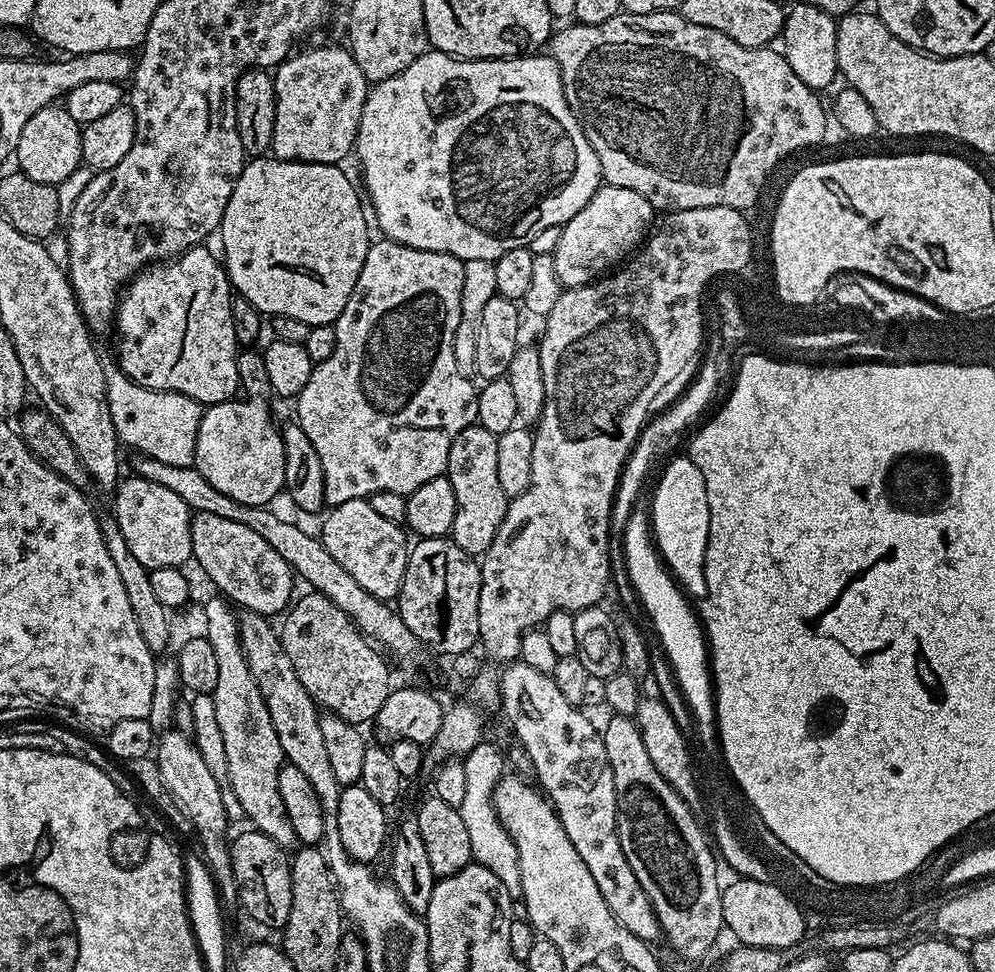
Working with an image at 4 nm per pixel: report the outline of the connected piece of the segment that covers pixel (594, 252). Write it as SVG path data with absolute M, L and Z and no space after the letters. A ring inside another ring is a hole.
M604 184L560 229L558 246L552 251L554 270L564 288L577 288L599 280L609 270L627 261L641 247L653 227L654 209L634 190ZM620 260L620 261L619 261Z

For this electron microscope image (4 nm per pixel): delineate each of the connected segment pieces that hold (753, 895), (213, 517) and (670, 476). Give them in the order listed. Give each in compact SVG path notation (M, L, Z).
M736 878L733 884L723 885L722 918L725 929L737 936L746 947L768 947L789 950L806 933L803 914L793 897L779 884L767 884L761 880Z
M198 512L192 517L190 538L195 563L200 563L201 570L212 579L216 587L213 589L237 609L275 618L293 603L294 573L291 566L274 546L270 546L270 542L254 534L250 526L230 522L230 518L218 518L218 514Z
M691 457L676 458L665 468L654 492L650 522L655 547L671 575L691 599L704 599L707 595L704 564L709 540L709 503L702 472Z

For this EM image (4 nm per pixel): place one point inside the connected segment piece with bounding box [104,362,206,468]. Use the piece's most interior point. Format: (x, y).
(164, 425)

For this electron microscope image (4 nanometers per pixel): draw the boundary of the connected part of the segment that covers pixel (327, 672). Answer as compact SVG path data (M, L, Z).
M308 590L305 593L287 609L284 625L278 628L286 658L290 658L294 674L298 674L298 682L306 686L306 694L310 694L323 711L333 712L357 726L364 726L367 720L368 723L375 721L378 710L382 710L382 702L386 702L394 687L388 673L389 661L356 623L330 602L330 598L321 592Z

